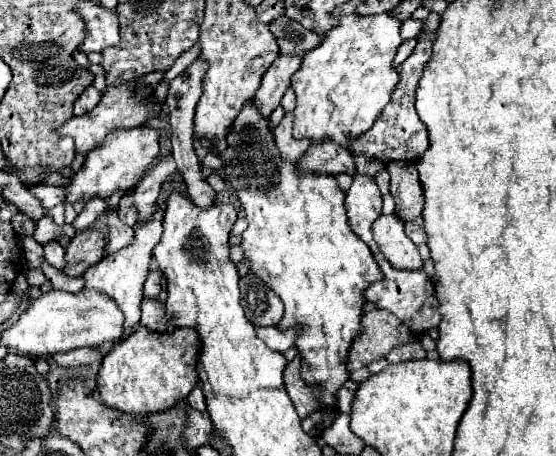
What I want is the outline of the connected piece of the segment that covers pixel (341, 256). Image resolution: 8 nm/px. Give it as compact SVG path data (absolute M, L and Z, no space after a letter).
M254 101L244 105L226 139L228 149L220 153L220 159L224 161L224 179L228 187L240 197L246 219L250 223L248 229L242 233L244 239L240 245L244 247L244 257L250 261L250 271L266 281L268 287L284 303L284 317L278 329L286 331L302 325L302 333L298 333L296 337L296 349L302 357L302 379L312 389L312 393L316 393L316 399L320 403L318 409L322 413L322 423L312 429L312 435L318 437L322 429L334 423L338 415L336 393L350 379L346 363L352 341L362 333L360 319L362 307L366 303L364 289L370 283L384 279L384 275L380 273L368 245L364 245L364 241L360 241L352 233L344 209L344 193L338 187L336 179L332 175L296 173L296 163L280 159L274 145L274 133L268 129L268 119L260 119L258 109L254 109Z

